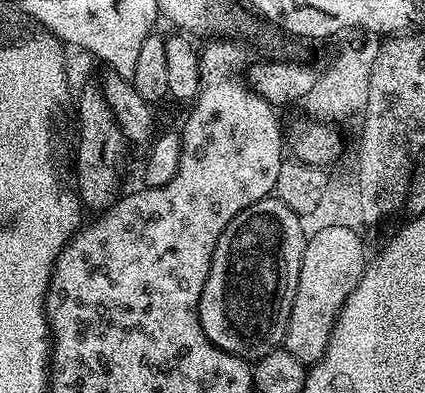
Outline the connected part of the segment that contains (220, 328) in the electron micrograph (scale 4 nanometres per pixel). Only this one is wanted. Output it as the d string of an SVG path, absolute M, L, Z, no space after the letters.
M275 195L258 201L256 205L250 205L231 220L217 243L209 279L205 279L205 287L199 300L199 322L205 335L217 347L235 357L242 357L248 363L254 363L269 355L269 351L282 346L289 323L289 311L297 295L303 248L307 245L302 223L300 215Z

